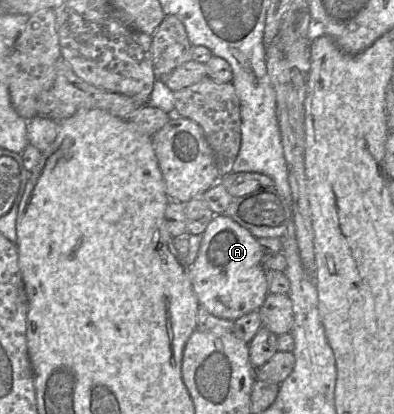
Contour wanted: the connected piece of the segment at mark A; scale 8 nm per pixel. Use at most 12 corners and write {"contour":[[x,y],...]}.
{"contour":[[214,215],[189,276],[199,304],[232,321],[268,290],[264,251]]}

